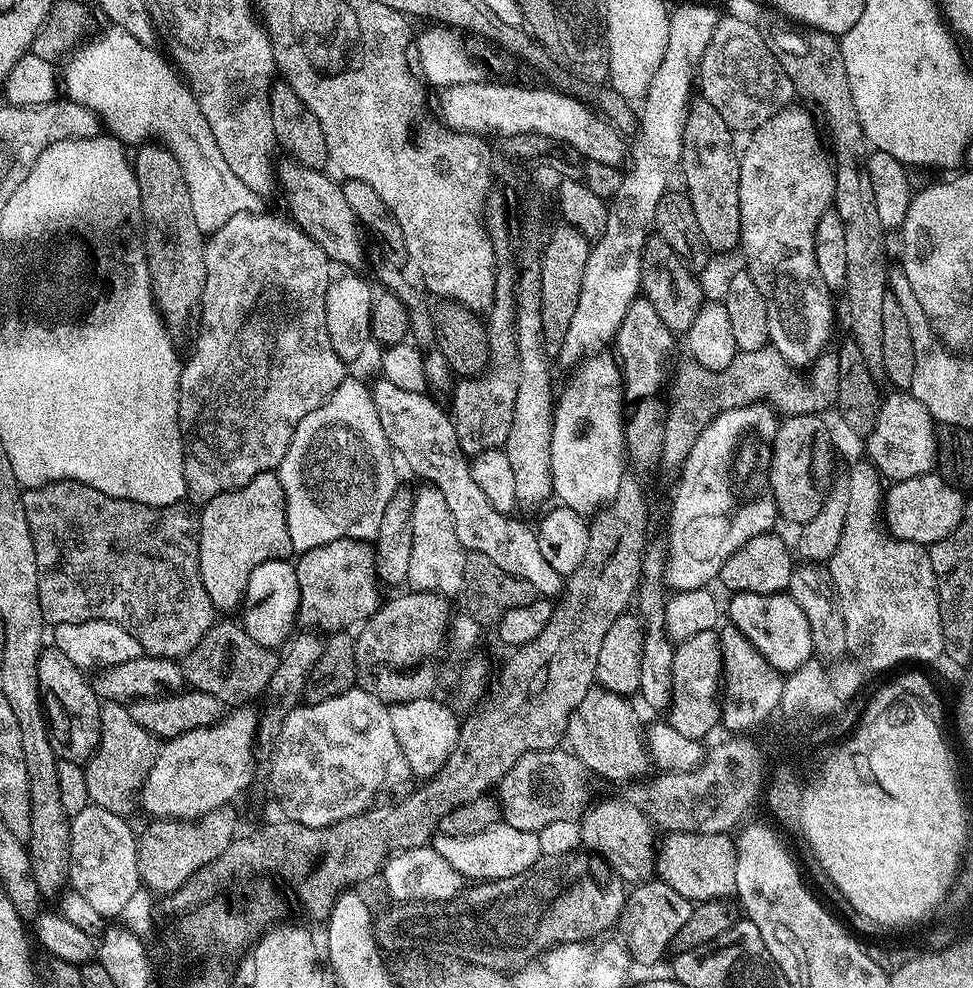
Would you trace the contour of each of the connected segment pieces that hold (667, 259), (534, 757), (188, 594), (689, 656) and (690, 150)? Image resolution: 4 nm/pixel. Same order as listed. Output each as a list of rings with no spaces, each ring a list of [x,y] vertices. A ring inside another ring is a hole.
[[[659,234],[647,237],[640,258],[640,290],[643,299],[654,306],[654,314],[658,314],[658,318],[662,318],[664,325],[674,334],[686,334],[690,330],[690,322],[694,322],[698,310],[706,303],[706,296],[695,279],[699,280]]]
[[[563,747],[531,752],[518,762],[500,780],[498,799],[503,823],[518,830],[538,833],[550,822],[562,822],[583,817],[593,799],[588,789],[590,771],[570,750]]]
[[[55,480],[53,484],[43,484],[37,488],[24,488],[20,493],[22,510],[26,514],[26,526],[30,526],[30,538],[34,542],[34,558],[38,562],[38,602],[42,606],[44,623],[48,626],[58,624],[77,624],[87,620],[109,620],[122,626],[134,638],[138,638],[141,649],[149,656],[160,656],[163,660],[176,660],[185,656],[210,630],[218,616],[218,609],[210,602],[206,586],[202,586],[200,573],[200,521],[197,513],[187,503],[170,506],[146,506],[142,502],[130,502],[114,498],[94,490],[77,480]]]
[[[715,631],[694,634],[694,638],[686,638],[675,645],[674,674],[672,675],[672,703],[666,709],[666,720],[678,730],[678,734],[686,734],[686,738],[703,741],[704,735],[715,724],[722,720],[722,704],[716,695],[722,692],[722,677],[724,674],[724,652],[720,648],[720,638]]]
[[[703,98],[689,103],[682,130],[682,154],[679,175],[684,175],[683,187],[694,206],[694,218],[698,218],[698,230],[713,253],[728,252],[740,242],[739,164],[738,148],[732,145],[734,133],[722,122],[722,114]]]

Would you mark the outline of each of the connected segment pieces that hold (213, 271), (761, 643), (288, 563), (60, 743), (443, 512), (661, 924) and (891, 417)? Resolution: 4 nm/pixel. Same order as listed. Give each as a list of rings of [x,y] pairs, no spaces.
[[[263,211],[236,213],[221,229],[207,237],[204,245],[206,262],[206,282],[200,295],[198,309],[198,331],[196,349],[192,357],[187,357],[180,370],[180,393],[178,394],[178,418],[180,436],[184,439],[184,477],[188,487],[187,499],[193,505],[203,506],[223,492],[246,486],[258,474],[279,469],[282,458],[294,438],[294,430],[306,414],[318,410],[328,401],[328,396],[336,389],[346,375],[346,363],[335,353],[334,346],[327,336],[324,314],[324,295],[330,283],[328,256],[308,237],[302,229],[296,227],[291,219],[280,216],[264,216]]]
[[[734,592],[731,593],[728,608],[726,604],[726,616],[730,623],[743,633],[752,645],[762,654],[772,666],[779,669],[782,674],[792,673],[810,658],[813,650],[811,640],[810,622],[806,620],[802,607],[792,600],[791,596],[784,592],[774,594],[760,594],[758,592]]]
[[[291,559],[267,560],[250,574],[250,582],[244,591],[242,601],[242,627],[258,646],[273,650],[283,649],[293,635],[300,615],[300,587],[296,565]]]
[[[55,646],[45,647],[38,658],[38,682],[52,749],[60,760],[83,765],[96,753],[100,741],[100,697],[82,669]]]
[[[420,486],[412,498],[412,533],[414,546],[410,546],[410,570],[407,587],[413,592],[433,592],[449,598],[459,597],[464,591],[463,566],[466,565],[466,549],[454,534],[454,518],[446,498],[436,488]]]
[[[659,878],[649,879],[643,884],[635,885],[625,895],[624,908],[620,911],[618,929],[619,939],[631,959],[638,965],[656,964],[669,951],[671,939],[682,929],[693,910],[693,901],[687,900],[678,890],[664,883]]]
[[[892,390],[889,393],[881,399],[878,422],[866,438],[867,459],[892,482],[929,475],[936,467],[937,421],[933,420],[930,410],[912,396],[911,391]]]

